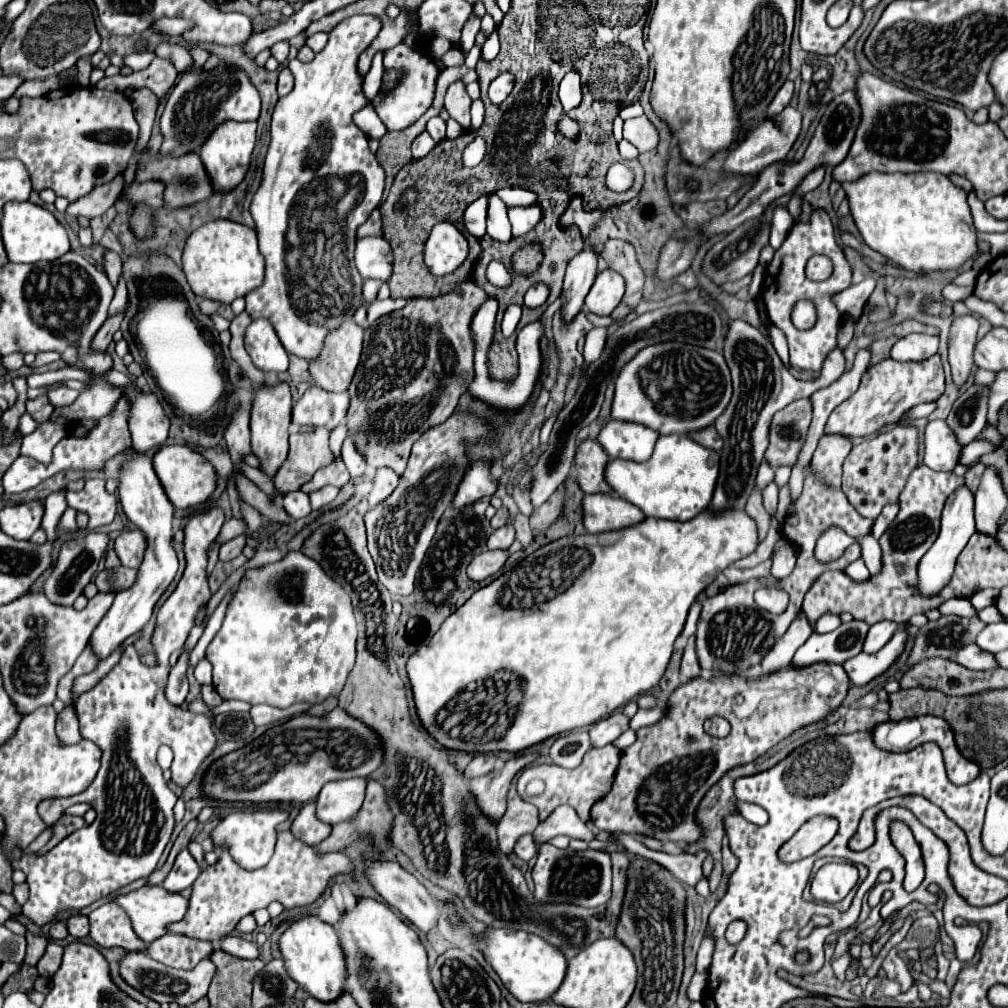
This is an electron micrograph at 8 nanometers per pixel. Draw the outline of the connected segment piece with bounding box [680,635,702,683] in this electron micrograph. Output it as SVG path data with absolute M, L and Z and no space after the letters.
M694 635L688 639L688 645L686 645L686 651L684 651L684 657L682 657L682 665L680 665L680 679L682 683L688 683L696 677L702 677L702 669L698 665L698 659L696 659L696 651L694 651Z

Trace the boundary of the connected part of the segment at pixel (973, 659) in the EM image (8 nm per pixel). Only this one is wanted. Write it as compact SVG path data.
M966 645L962 647L962 651L958 651L956 661L968 669L980 669L980 671L988 671L988 669L998 669L998 661L992 653L982 651L978 645Z

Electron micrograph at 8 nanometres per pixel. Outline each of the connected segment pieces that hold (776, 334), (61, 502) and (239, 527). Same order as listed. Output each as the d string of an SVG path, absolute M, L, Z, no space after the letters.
M770 323L770 339L772 339L774 349L776 349L778 355L782 357L784 365L790 367L790 363L788 363L788 343L786 343L786 335L784 335L782 329L778 329L774 323Z
M60 489L60 491L50 493L50 495L44 499L44 507L46 507L46 513L44 513L44 519L42 519L42 527L46 529L48 537L52 539L52 537L54 537L56 523L60 521L62 513L68 509L68 503L66 503L66 489Z
M232 517L232 519L228 519L228 521L224 523L224 527L222 527L222 531L220 531L220 535L218 535L216 541L224 543L224 541L228 541L228 539L232 539L232 537L244 535L244 533L246 533L246 527L248 527L248 525L246 525L244 519Z

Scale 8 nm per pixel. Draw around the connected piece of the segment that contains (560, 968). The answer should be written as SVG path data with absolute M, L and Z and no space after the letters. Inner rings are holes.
M492 929L484 933L484 955L492 969L498 973L504 987L518 999L528 1003L550 1001L566 977L568 961L564 953L552 943L544 941L538 935L514 929Z

